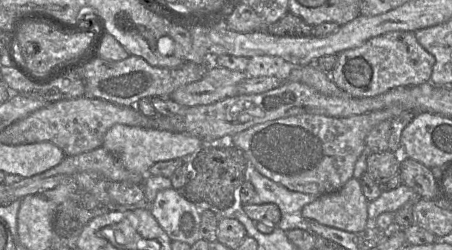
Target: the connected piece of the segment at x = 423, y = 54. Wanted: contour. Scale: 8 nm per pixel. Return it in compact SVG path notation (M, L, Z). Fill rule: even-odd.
M391 31L373 37L362 45L339 53L337 63L329 73L334 83L348 96L374 97L399 86L414 86L431 82L435 57L417 40L413 31Z

